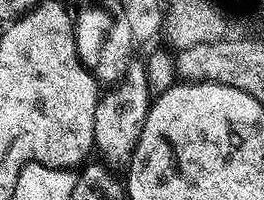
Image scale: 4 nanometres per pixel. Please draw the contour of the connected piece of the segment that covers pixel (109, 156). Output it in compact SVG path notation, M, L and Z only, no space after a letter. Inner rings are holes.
M131 63L107 93L100 94L95 107L95 135L93 148L100 164L110 171L124 170L129 160L133 158L135 147L139 143L139 135L143 135L143 123L149 114L151 94L148 89L145 66L141 63Z

